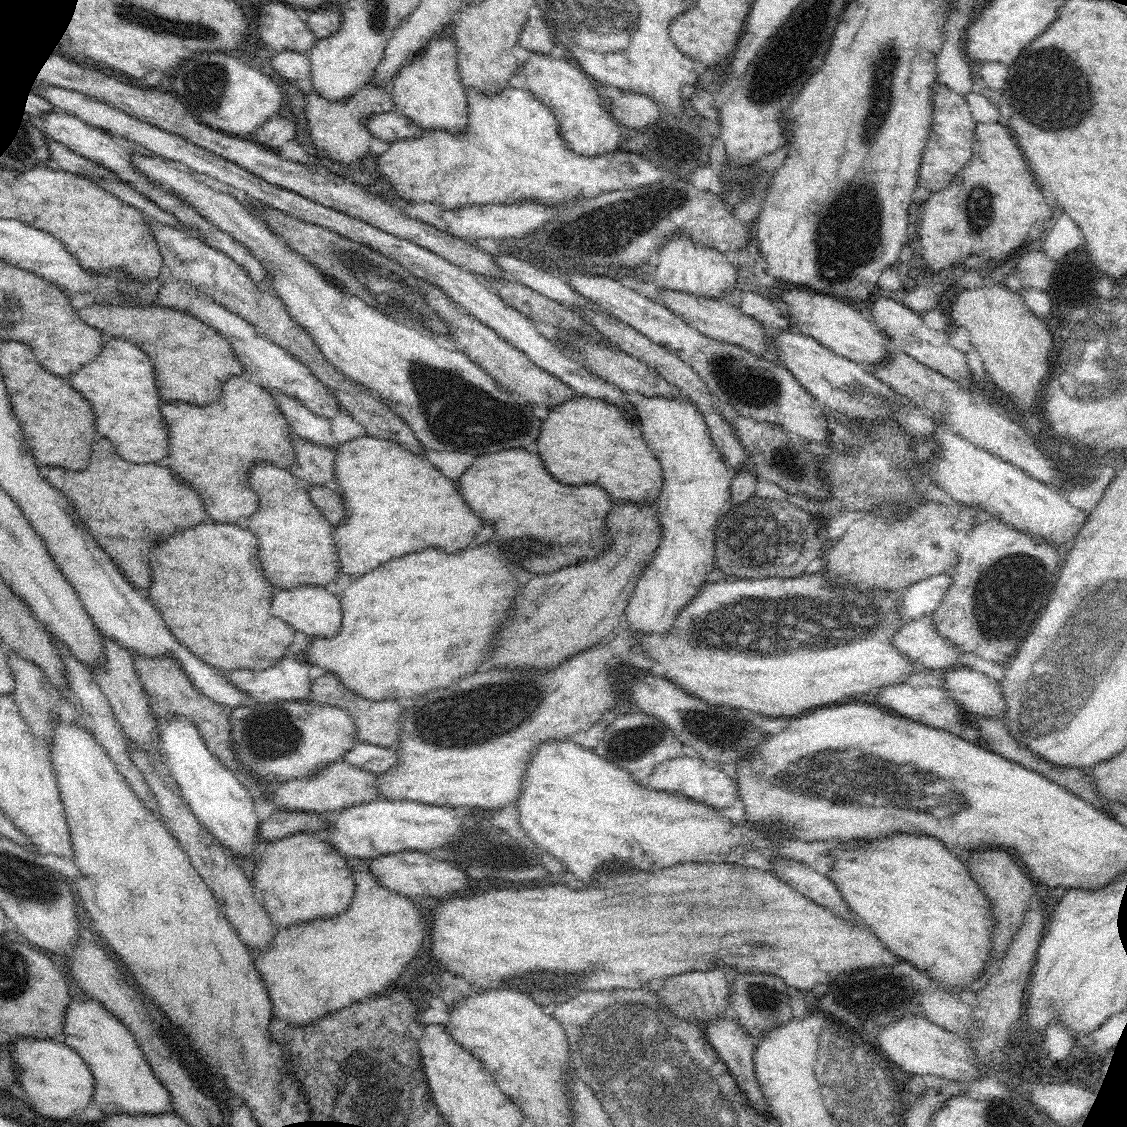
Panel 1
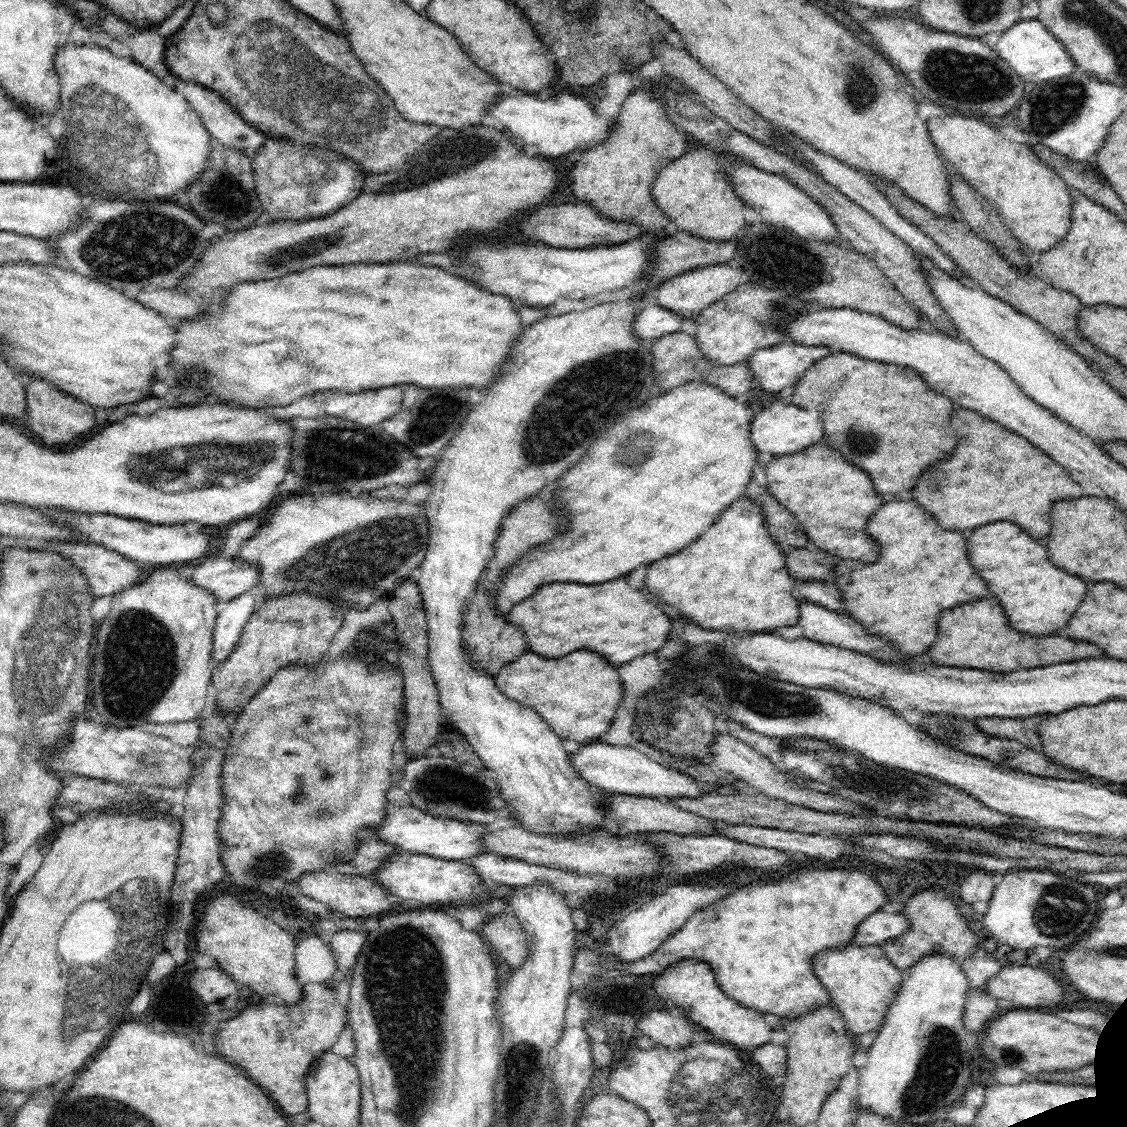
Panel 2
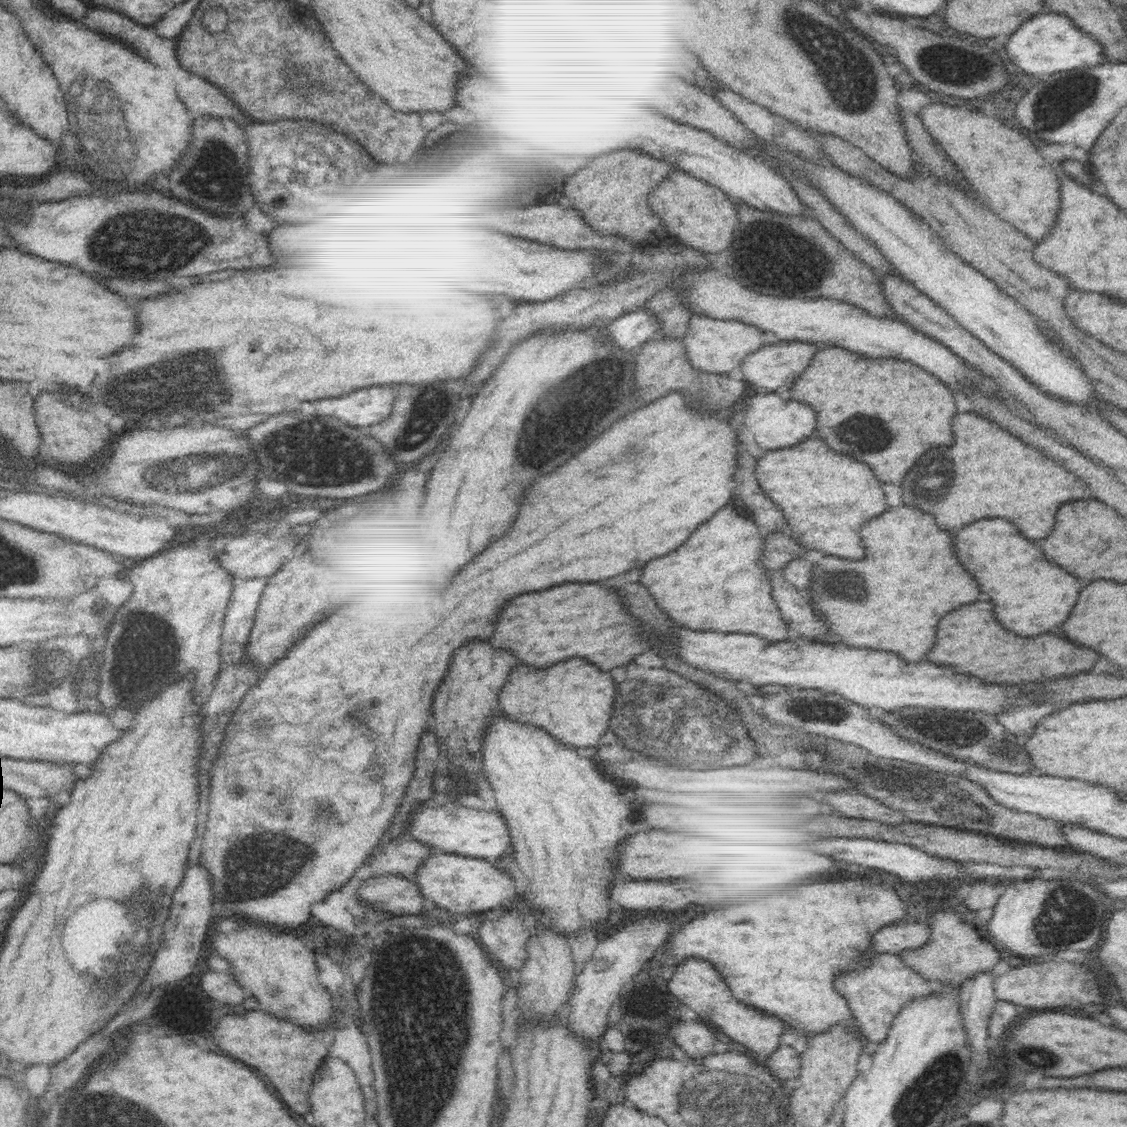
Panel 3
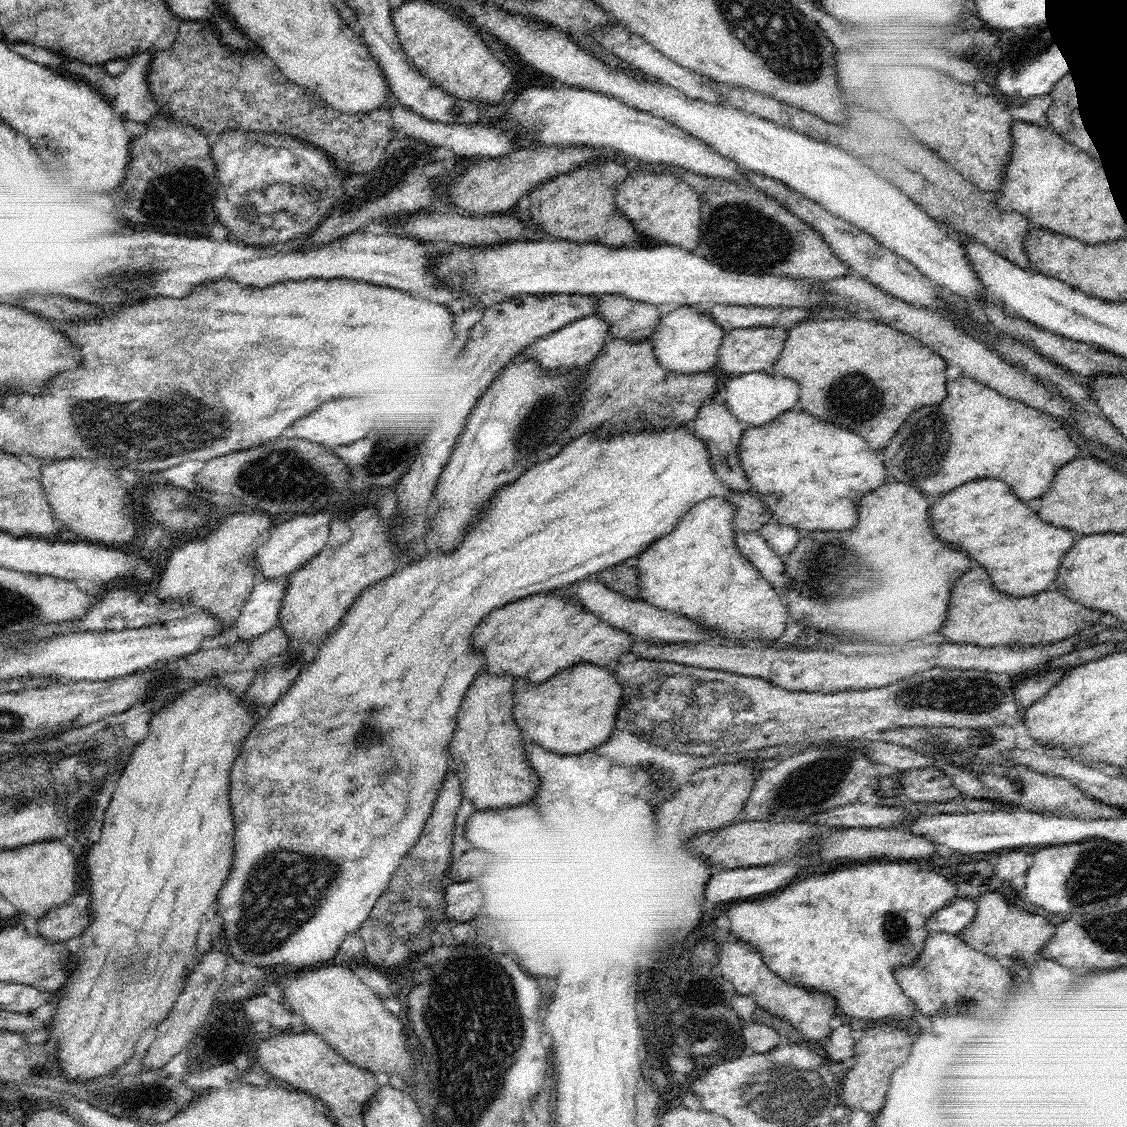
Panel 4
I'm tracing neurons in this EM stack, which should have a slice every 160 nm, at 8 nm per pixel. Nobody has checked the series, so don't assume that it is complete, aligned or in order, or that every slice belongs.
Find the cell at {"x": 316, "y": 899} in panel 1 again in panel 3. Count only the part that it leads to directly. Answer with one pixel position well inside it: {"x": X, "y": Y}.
{"x": 699, "y": 215}

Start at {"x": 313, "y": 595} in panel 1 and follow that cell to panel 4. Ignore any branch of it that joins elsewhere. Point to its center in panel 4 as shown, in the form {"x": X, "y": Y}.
{"x": 756, "y": 399}

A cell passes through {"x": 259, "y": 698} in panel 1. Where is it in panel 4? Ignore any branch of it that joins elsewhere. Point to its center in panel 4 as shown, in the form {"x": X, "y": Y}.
{"x": 744, "y": 350}

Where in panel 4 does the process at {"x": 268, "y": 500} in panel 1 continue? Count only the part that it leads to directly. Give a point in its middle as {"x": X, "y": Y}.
{"x": 811, "y": 476}

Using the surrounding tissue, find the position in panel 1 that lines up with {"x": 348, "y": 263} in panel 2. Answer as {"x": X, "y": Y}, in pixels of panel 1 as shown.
{"x": 673, "y": 917}

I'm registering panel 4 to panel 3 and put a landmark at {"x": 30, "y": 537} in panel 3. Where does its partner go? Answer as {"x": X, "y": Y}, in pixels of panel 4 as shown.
{"x": 30, "y": 583}

